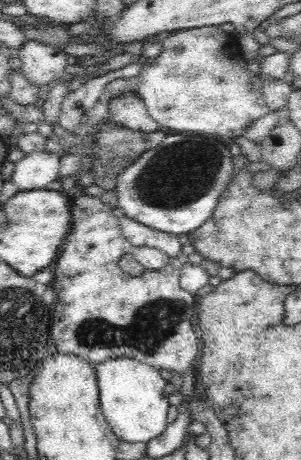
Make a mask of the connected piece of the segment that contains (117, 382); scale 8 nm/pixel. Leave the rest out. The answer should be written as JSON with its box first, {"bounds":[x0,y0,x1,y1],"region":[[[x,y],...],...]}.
{"bounds":[94,358,170,444],"region":[[[110,358],[94,365],[100,406],[113,434],[121,442],[147,444],[164,433],[170,402],[159,369],[133,358]]]}

